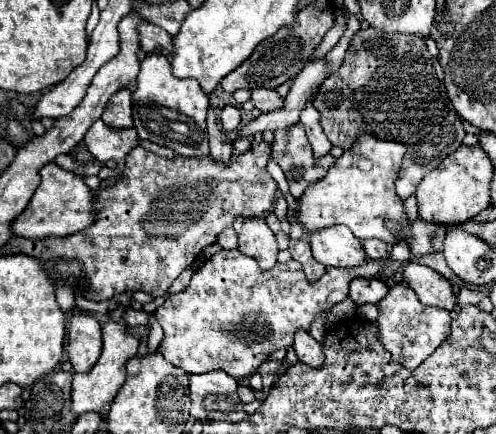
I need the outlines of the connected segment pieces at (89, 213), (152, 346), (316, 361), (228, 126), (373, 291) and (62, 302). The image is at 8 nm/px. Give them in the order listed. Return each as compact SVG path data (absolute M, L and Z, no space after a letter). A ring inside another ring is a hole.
M47 163L43 169L39 169L39 175L41 183L35 195L31 197L27 209L13 219L11 225L13 235L21 235L27 239L45 239L49 235L65 237L69 233L79 233L81 229L89 227L95 221L93 193L79 175L65 171L55 163Z
M147 313L149 321L151 323L150 334L148 337L147 347L149 348L148 353L153 353L156 351L157 347L163 339L163 329L155 319L152 313Z
M297 331L293 349L295 349L299 361L309 365L309 367L317 367L319 369L321 361L325 361L325 355L321 353L321 345L305 331Z
M235 105L223 107L221 113L219 113L219 121L221 121L221 125L223 125L225 131L237 131L239 129L239 123L241 123L239 107L235 107Z
M357 277L349 283L349 297L355 301L355 305L379 303L387 291L389 291L387 283L373 277Z
M65 285L65 287L57 287L57 303L59 303L59 307L67 313L67 311L71 311L73 307L75 307L75 293L69 289L69 285Z

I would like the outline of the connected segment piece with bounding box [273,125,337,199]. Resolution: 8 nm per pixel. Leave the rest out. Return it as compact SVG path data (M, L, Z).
M291 125L289 129L277 129L273 141L273 161L287 175L291 195L299 199L307 185L325 177L325 173L329 171L329 167L335 165L337 159L331 153L315 159L305 129L301 129L301 125Z

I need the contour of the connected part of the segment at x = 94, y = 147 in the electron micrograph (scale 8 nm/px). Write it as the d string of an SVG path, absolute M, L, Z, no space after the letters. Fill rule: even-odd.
M97 119L91 129L87 131L85 139L87 151L101 163L107 163L115 159L119 167L123 167L123 161L127 153L139 143L135 129L111 129L101 119Z

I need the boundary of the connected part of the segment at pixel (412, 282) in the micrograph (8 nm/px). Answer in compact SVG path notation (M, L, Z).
M405 263L403 279L417 293L417 299L423 305L443 307L447 311L457 307L457 295L453 293L451 283L431 267L421 263Z

